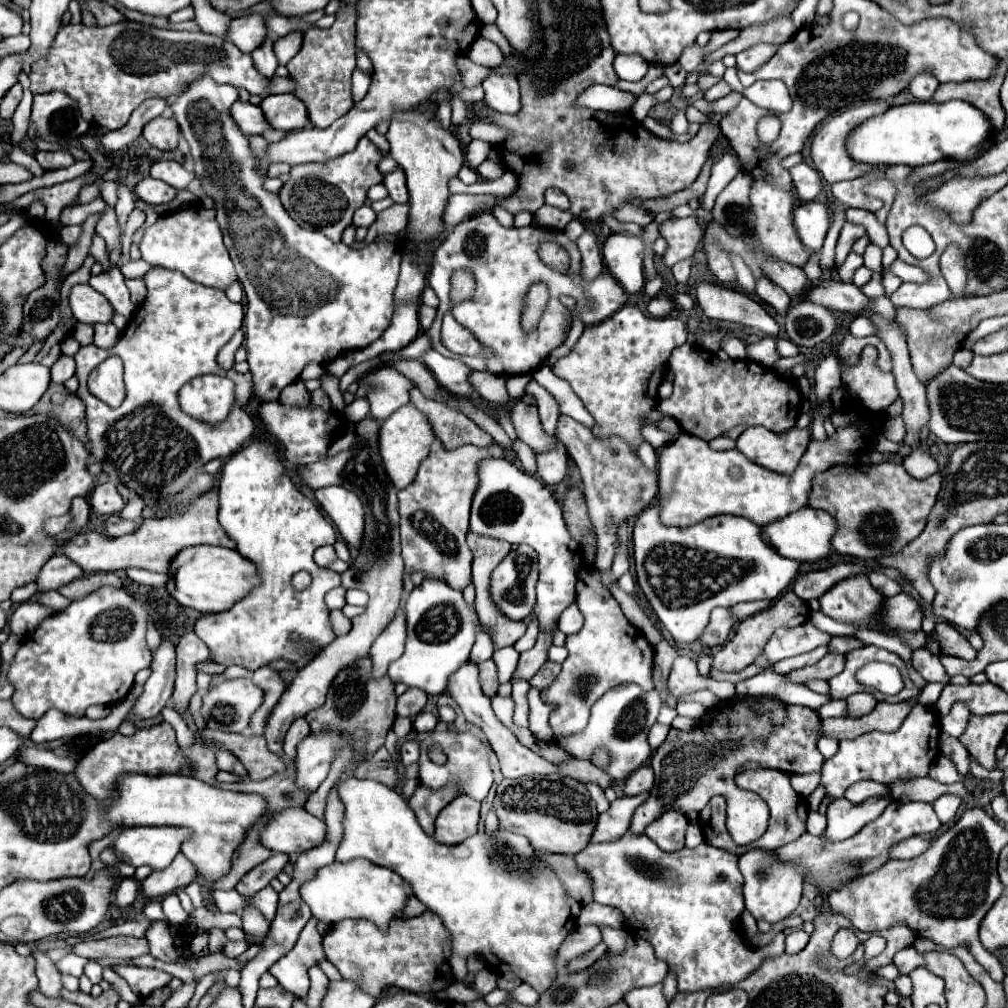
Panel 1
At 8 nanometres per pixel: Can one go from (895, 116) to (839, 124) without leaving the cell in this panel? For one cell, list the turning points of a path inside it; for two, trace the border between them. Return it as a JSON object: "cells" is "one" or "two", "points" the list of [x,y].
{"cells":"two","points":[[875,166],[858,163],[856,160],[853,160],[847,152],[845,142],[852,129],[855,129],[874,115],[885,113],[891,106]]}

